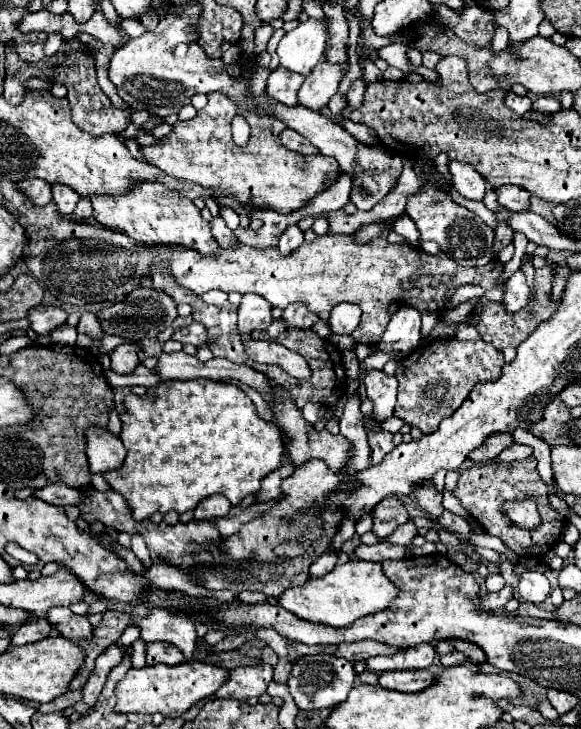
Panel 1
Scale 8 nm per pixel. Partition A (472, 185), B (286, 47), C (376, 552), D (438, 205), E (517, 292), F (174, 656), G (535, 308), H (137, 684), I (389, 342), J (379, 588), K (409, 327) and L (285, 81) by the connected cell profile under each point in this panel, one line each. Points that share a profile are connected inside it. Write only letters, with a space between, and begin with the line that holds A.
A
B
C
D
E
F
G
H
I K
J
L

